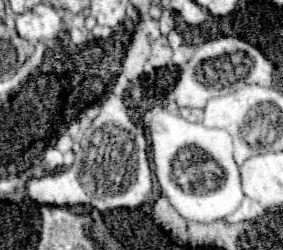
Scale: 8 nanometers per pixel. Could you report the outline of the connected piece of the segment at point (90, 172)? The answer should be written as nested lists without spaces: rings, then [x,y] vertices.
[[[109,94],[89,132],[85,132],[75,162],[57,174],[31,178],[27,182],[27,194],[33,202],[49,206],[89,204],[97,210],[139,208],[147,202],[151,184],[153,180],[147,160],[147,138],[143,130],[131,122],[123,104],[123,96]]]

